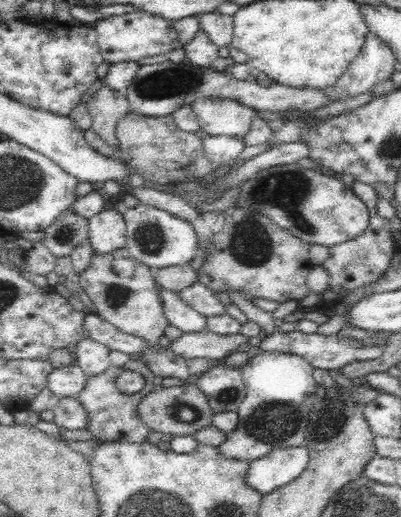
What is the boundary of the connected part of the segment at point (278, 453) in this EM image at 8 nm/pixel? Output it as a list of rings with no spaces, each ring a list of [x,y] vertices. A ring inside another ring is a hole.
[[[307,444],[272,450],[268,455],[249,462],[244,480],[263,496],[293,482],[307,468],[308,462]]]

